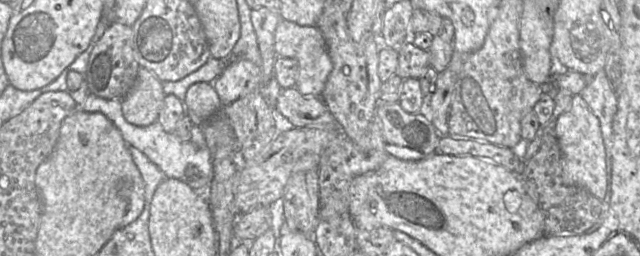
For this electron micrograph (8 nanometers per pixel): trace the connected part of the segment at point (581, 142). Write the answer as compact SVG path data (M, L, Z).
M580 94L573 96L570 108L559 116L556 136L562 154L564 183L582 187L594 197L603 200L607 192L606 149L599 119Z

